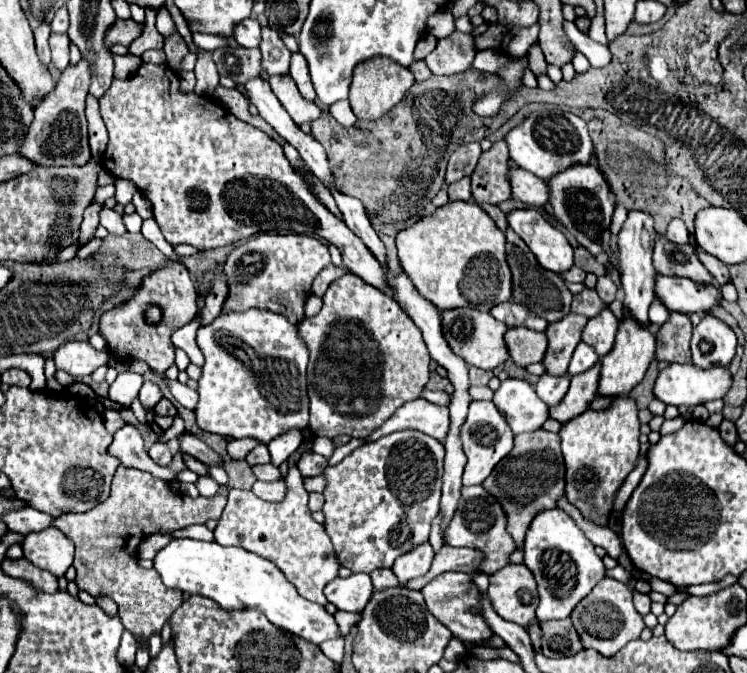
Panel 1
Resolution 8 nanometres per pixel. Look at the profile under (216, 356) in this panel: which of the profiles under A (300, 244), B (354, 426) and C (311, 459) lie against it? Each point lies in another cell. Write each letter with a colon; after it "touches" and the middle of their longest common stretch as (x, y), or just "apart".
A: touches (264, 308)
B: touches (306, 373)
C: apart

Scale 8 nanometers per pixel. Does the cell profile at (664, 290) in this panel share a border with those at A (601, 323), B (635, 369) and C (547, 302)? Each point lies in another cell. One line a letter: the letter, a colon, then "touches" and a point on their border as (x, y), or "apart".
A: apart
B: apart
C: apart

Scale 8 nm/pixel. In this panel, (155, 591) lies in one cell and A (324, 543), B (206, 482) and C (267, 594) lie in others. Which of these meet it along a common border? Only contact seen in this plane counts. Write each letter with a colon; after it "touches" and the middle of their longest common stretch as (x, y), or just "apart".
A: touches (225, 504)
B: touches (213, 494)
C: touches (164, 583)

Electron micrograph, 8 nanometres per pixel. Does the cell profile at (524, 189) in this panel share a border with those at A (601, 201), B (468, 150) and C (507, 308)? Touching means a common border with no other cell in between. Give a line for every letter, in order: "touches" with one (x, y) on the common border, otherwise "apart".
A: touches (548, 192)
B: apart
C: apart

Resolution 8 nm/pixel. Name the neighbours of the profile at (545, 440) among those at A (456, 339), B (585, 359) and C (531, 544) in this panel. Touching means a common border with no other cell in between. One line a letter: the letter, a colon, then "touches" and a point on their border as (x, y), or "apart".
A: apart
B: apart
C: touches (532, 523)

